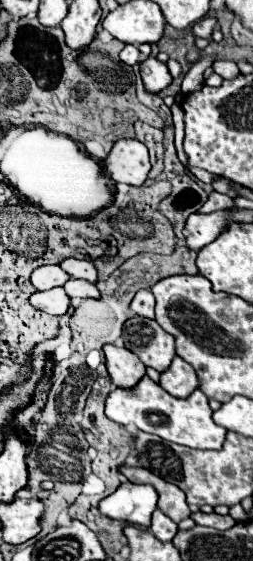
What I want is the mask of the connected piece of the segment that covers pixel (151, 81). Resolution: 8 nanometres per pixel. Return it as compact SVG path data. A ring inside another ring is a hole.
M148 57L140 63L140 75L142 75L144 87L150 93L160 93L162 89L166 89L172 83L172 75L170 75L166 63L158 61L156 57Z

